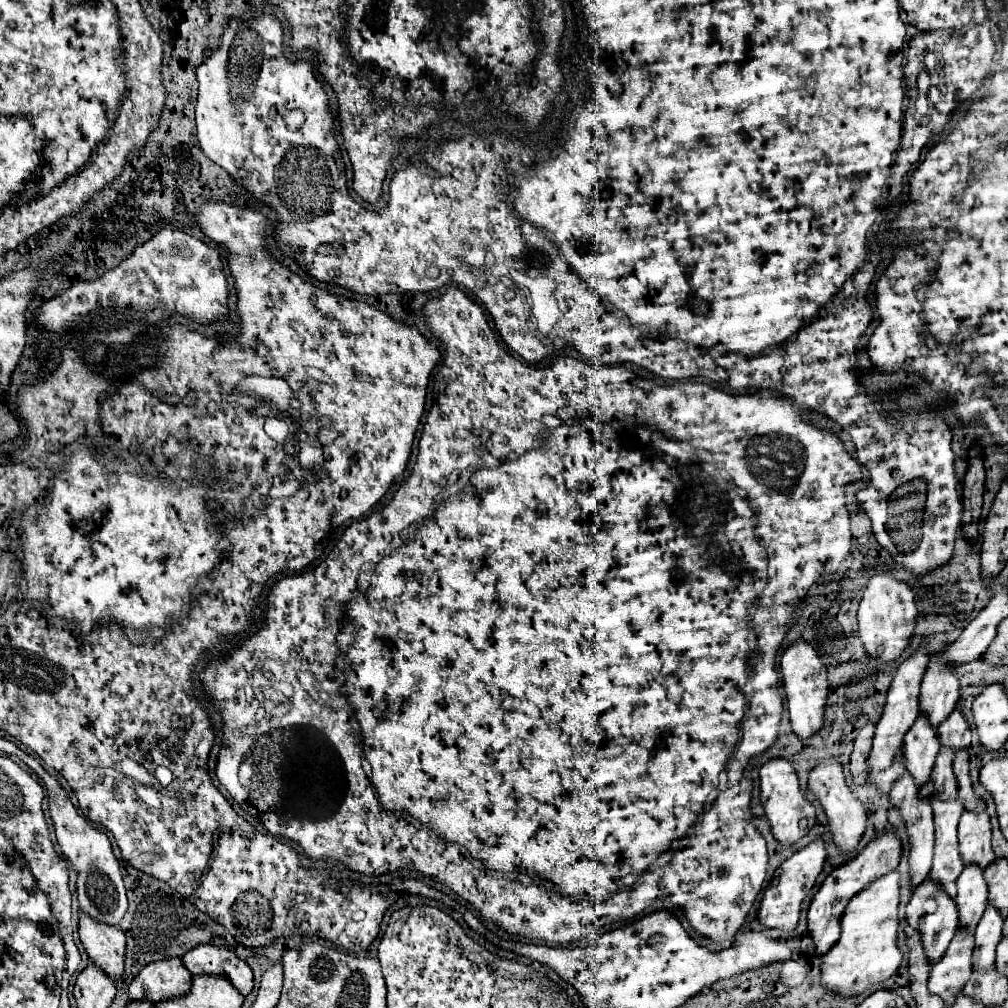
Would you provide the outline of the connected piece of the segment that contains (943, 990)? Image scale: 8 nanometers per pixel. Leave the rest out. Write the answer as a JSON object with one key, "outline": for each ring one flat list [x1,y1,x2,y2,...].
{"outline":[[957,928,943,960,937,960,931,966,929,974,929,990,943,998,943,1002,951,1002,957,992,963,990,965,982,971,976,971,956,973,956,975,940,967,928]]}

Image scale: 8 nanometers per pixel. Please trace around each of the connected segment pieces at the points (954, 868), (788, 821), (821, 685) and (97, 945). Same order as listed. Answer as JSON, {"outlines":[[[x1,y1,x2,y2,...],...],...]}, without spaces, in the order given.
{"outlines":[[[933,796,933,816,935,816,935,856,931,876,935,882,943,884,949,896,955,896,955,880,963,870,963,860,957,846,957,824,963,812,963,802,959,796,943,798]],[[771,758,761,766,761,804,769,818,773,836,783,844,793,844,815,824,815,806,803,796,797,772,789,758]],[[801,638,789,644,789,648,783,652,779,668,783,676,783,690,787,696,791,728,799,738,809,738,823,726,823,708,827,704,827,688,829,688,827,668,823,666,813,646]],[[83,910,79,912,79,938,87,950,87,956,105,970,111,978,123,974,125,960,125,936,119,926,99,924,91,920]]]}

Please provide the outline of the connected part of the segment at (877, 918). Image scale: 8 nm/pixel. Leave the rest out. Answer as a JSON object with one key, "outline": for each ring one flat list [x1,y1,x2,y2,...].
{"outline":[[899,870,881,876,871,882,863,892,857,892,849,900,843,918,841,918,841,938,837,944,823,956,821,980,829,992,843,996,855,996,865,992,871,984,885,982,903,960,903,952,897,944,899,932]]}

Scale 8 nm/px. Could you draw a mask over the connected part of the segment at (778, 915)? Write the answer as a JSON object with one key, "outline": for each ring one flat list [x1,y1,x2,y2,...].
{"outline":[[817,836,811,844,807,844,805,848,797,850,791,858,787,858,775,872,775,878,771,880,771,884,767,886,761,906,759,906,759,922,767,928,779,928,785,932,795,930,797,922,799,922,799,912,801,912,801,902,807,896,807,892,813,888,823,864,825,864,825,840,821,836]]}

